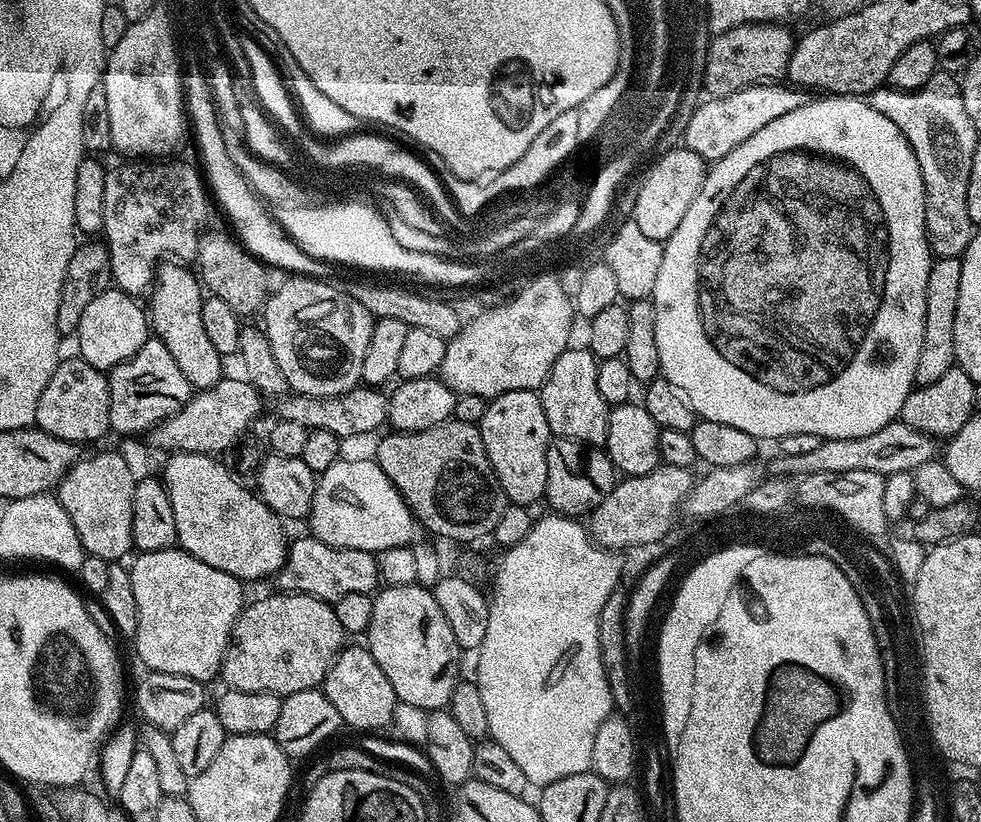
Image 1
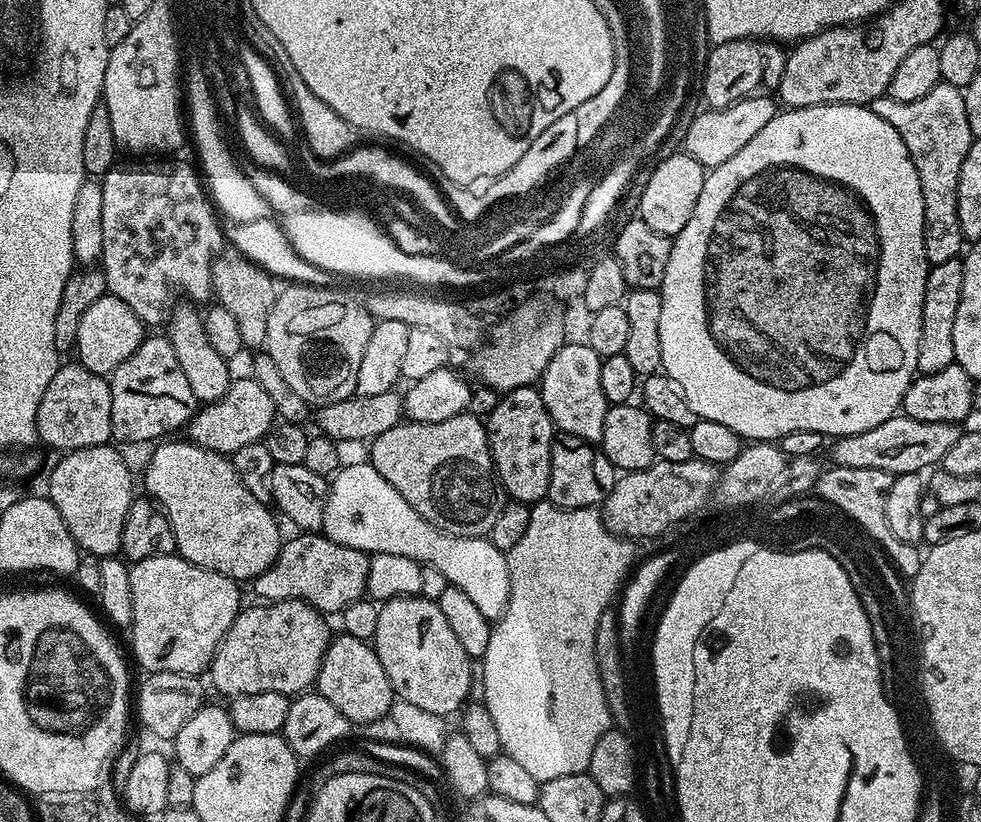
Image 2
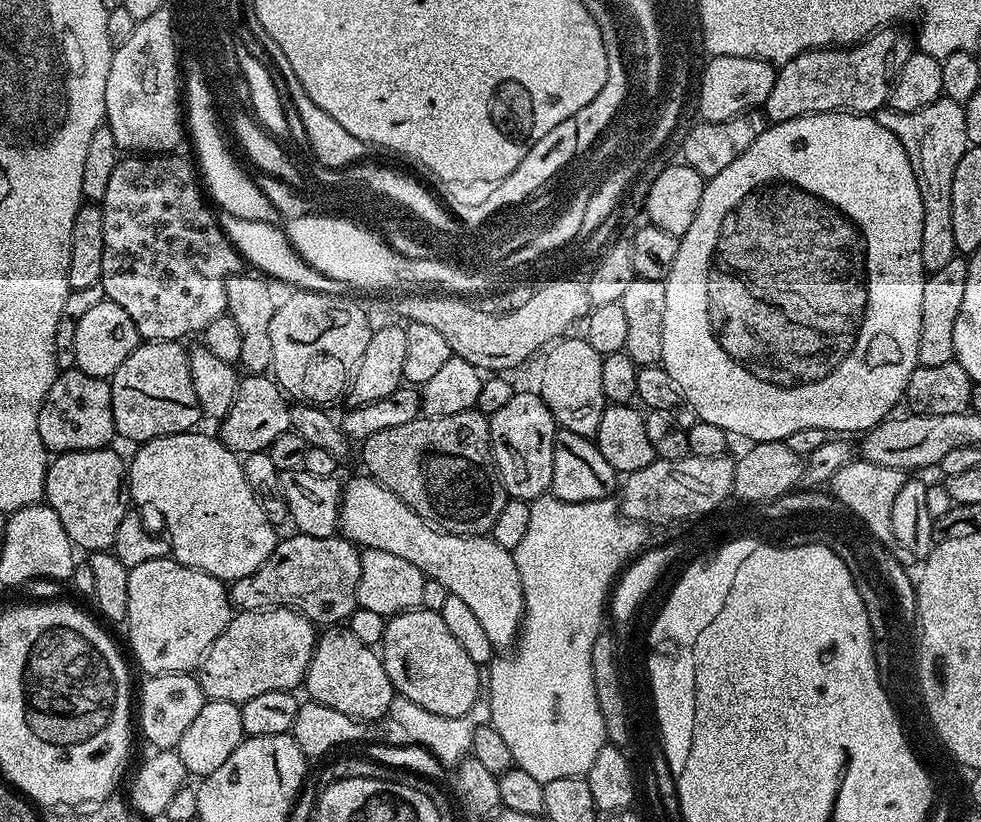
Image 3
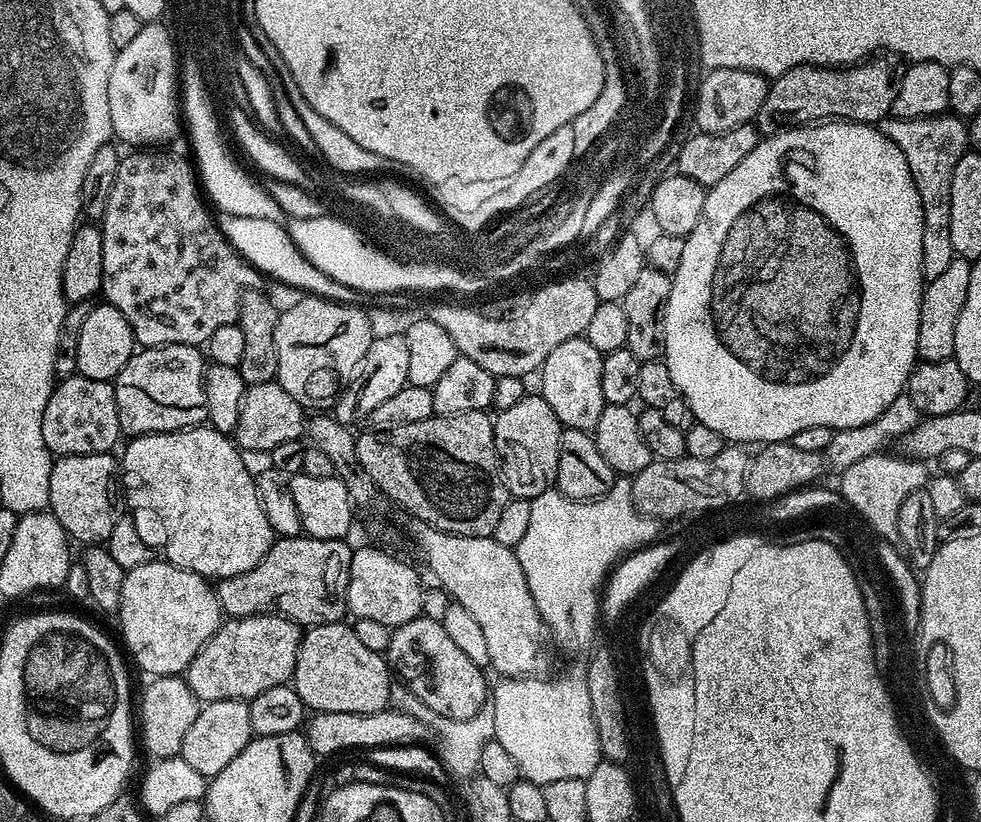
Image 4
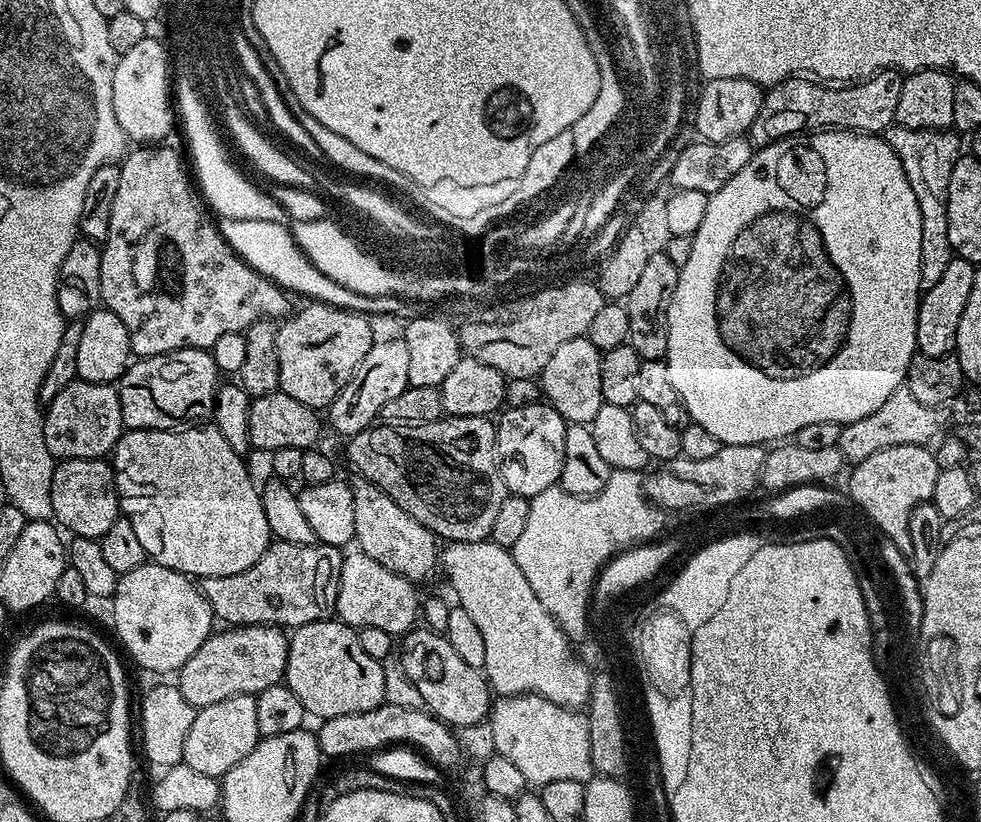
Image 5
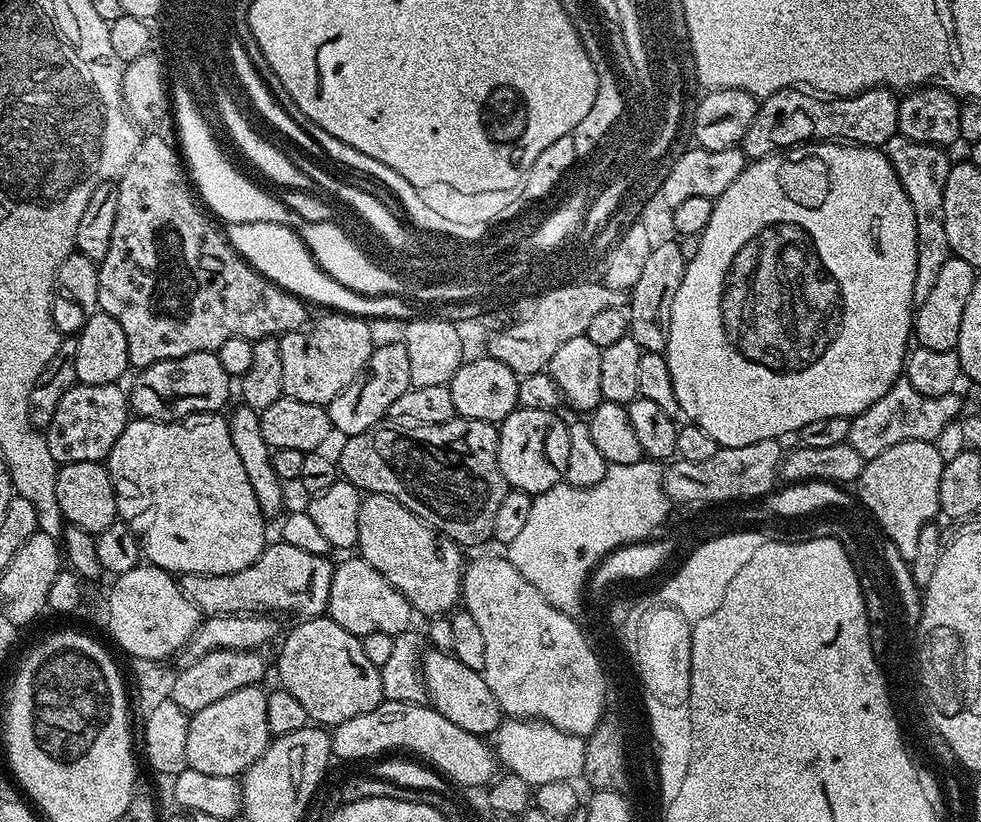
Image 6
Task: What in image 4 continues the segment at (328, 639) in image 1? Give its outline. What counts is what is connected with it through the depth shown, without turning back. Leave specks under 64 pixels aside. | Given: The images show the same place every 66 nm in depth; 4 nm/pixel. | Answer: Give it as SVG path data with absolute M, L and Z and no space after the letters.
M279 614L225 619L190 662L186 673L190 690L204 704L219 700L247 702L262 694L262 690L287 684L298 662L301 635L301 625Z

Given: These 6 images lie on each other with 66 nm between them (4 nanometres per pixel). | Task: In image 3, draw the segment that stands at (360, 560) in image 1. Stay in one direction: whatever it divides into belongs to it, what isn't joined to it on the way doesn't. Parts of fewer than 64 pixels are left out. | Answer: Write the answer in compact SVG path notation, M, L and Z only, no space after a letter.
M340 534L326 538L291 535L277 543L270 558L266 558L266 562L262 562L254 574L231 581L228 599L233 609L256 612L269 606L295 608L317 626L336 626L347 621L358 607L356 591L361 549Z

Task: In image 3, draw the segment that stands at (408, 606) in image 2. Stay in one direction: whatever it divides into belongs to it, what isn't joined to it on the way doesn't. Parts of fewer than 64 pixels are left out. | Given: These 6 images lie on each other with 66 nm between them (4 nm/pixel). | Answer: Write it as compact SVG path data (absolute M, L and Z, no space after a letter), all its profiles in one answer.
M421 606L391 617L384 626L382 659L393 689L410 698L410 702L418 702L418 706L430 710L430 714L466 716L473 711L476 699L479 696L481 699L481 669L458 646L439 612Z

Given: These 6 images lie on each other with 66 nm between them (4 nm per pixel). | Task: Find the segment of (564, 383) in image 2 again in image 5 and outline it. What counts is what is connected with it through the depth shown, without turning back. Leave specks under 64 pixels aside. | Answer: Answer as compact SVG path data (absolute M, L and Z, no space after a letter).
M587 335L574 338L570 342L562 342L550 362L541 370L538 383L542 389L542 396L547 403L568 424L591 425L594 414L603 406L602 398L602 366L600 365L600 351L588 341Z

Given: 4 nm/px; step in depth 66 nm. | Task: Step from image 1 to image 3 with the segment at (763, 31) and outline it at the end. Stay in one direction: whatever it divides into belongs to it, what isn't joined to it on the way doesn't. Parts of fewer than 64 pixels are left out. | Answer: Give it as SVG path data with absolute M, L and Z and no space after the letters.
M725 54L711 57L703 65L699 78L699 119L713 124L726 122L740 112L759 109L774 90L777 69L767 60L747 60L741 56Z

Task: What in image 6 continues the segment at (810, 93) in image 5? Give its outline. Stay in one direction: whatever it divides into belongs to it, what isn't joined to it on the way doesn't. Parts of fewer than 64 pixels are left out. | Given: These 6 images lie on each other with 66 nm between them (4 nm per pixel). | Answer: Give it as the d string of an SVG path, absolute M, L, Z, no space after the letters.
M799 87L783 88L763 97L759 101L754 122L746 130L742 141L742 151L749 161L761 160L764 156L771 156L793 144L803 144L808 141L816 142L843 142L845 144L862 144L866 148L880 148L891 137L897 135L898 112L900 101L893 89L867 88L859 92L857 96L842 96L839 98L821 98L808 90L801 90Z

